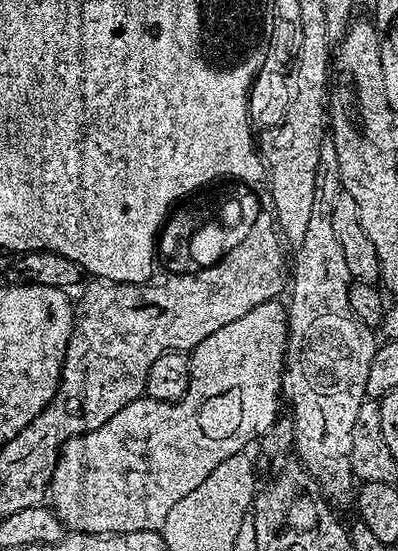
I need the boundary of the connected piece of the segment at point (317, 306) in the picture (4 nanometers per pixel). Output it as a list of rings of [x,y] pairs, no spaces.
[[[327,138],[317,162],[313,215],[305,226],[305,238],[301,238],[294,249],[293,279],[289,284],[291,304],[289,300],[287,314],[285,392],[291,395],[290,411],[295,422],[294,455],[331,502],[351,496],[353,425],[357,410],[361,410],[361,402],[367,396],[369,365],[377,347],[376,333],[349,310],[347,286],[352,278],[349,266],[345,266],[345,253],[333,231],[333,202],[340,190],[337,150]]]

